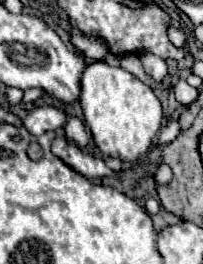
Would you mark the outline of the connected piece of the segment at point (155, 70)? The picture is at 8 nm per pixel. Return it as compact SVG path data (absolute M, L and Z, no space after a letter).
M142 53L142 55L140 55L140 61L142 61L142 65L144 65L146 75L152 77L154 81L162 83L164 77L168 75L168 71L166 71L166 61L164 61L164 59L160 59L160 57L156 57L156 55L150 55L150 53Z

